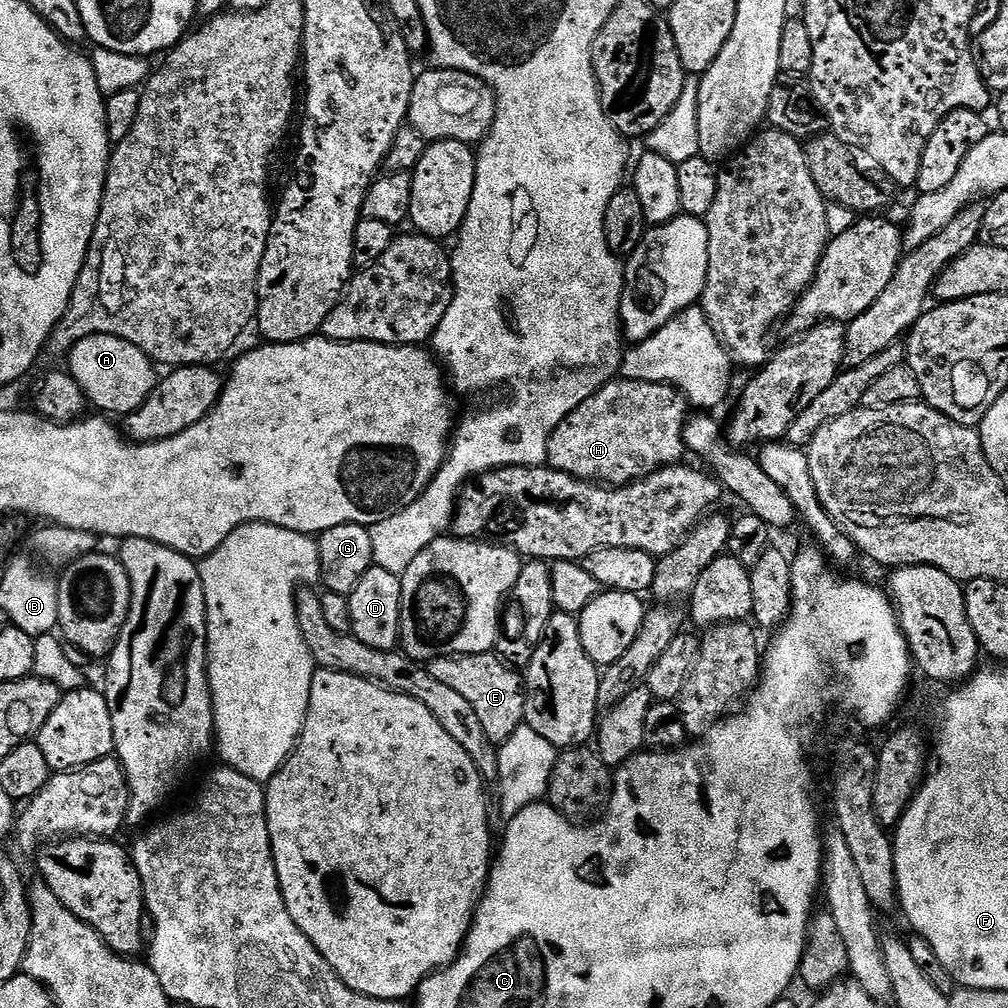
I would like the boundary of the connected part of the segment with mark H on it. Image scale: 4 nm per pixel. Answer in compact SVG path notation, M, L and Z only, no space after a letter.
M623 378L609 380L554 430L548 443L548 464L577 480L591 480L609 486L633 484L635 480L643 480L658 469L670 468L685 459L682 429L689 415L690 405L683 393L669 384Z

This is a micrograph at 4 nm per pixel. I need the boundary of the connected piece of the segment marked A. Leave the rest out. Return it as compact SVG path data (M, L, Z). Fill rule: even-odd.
M113 336L82 338L68 353L66 363L67 371L71 372L78 386L82 386L89 405L104 414L117 412L120 418L138 410L158 383L158 368L154 361L138 350L138 346Z

